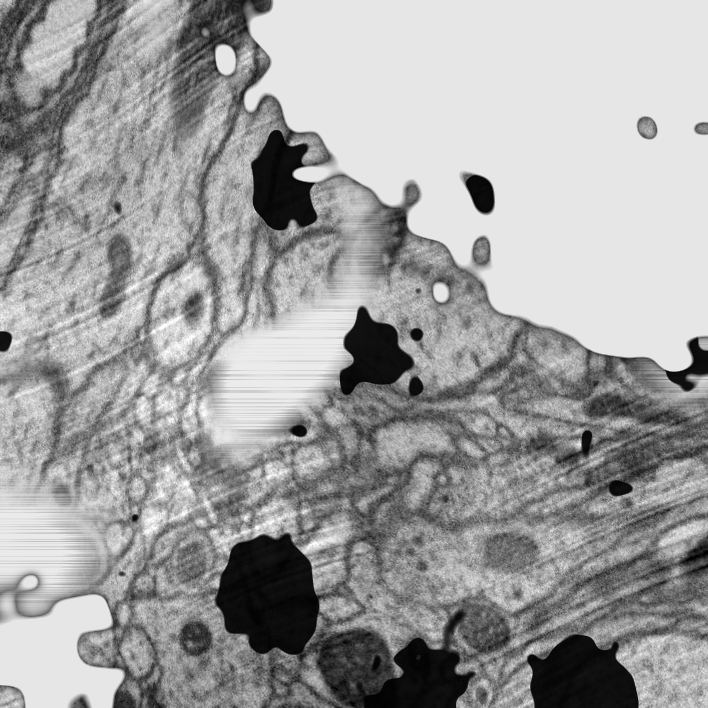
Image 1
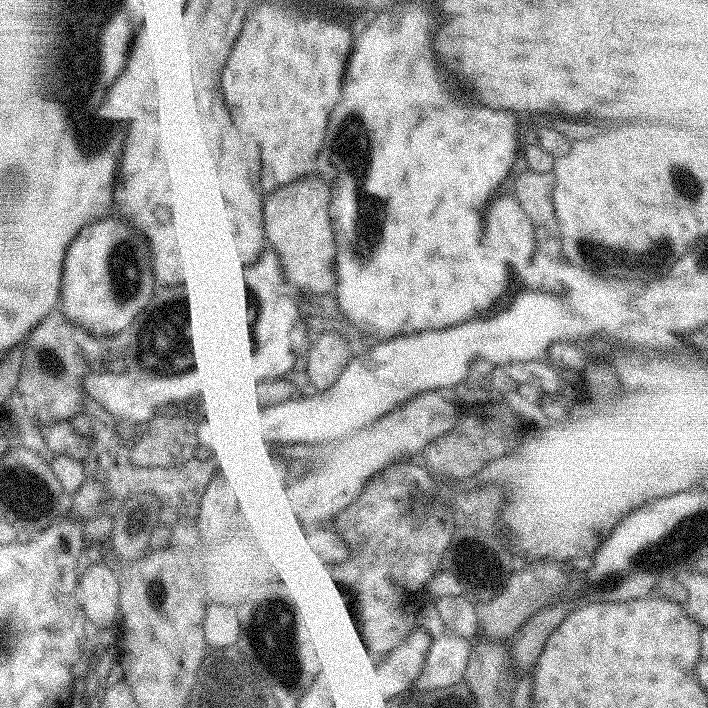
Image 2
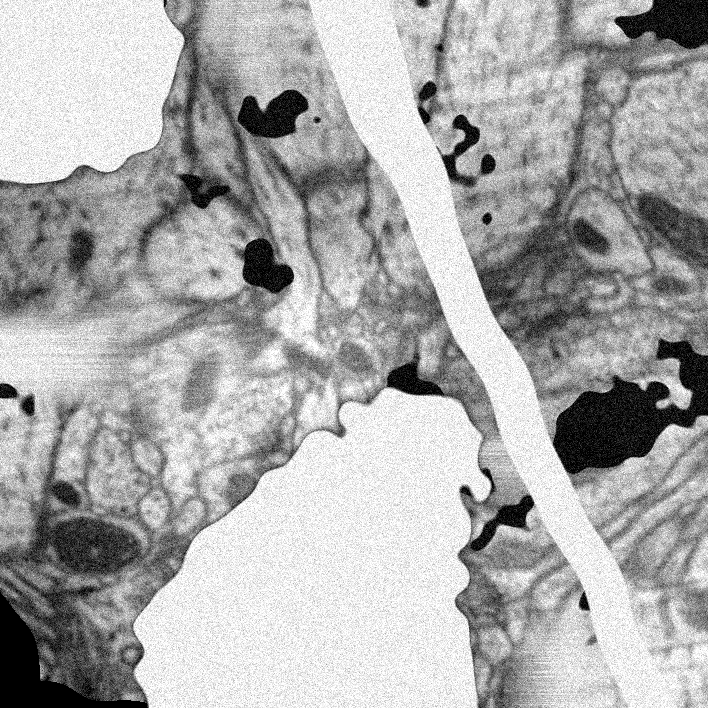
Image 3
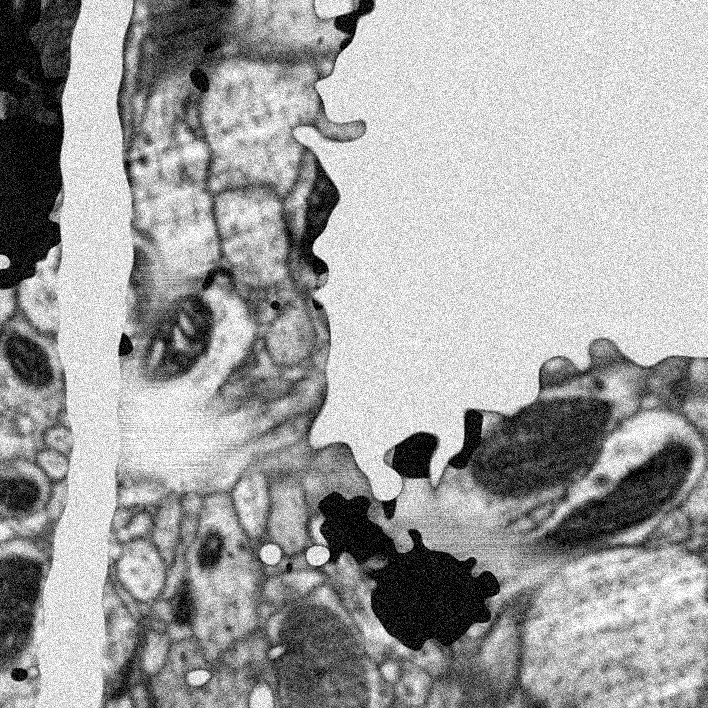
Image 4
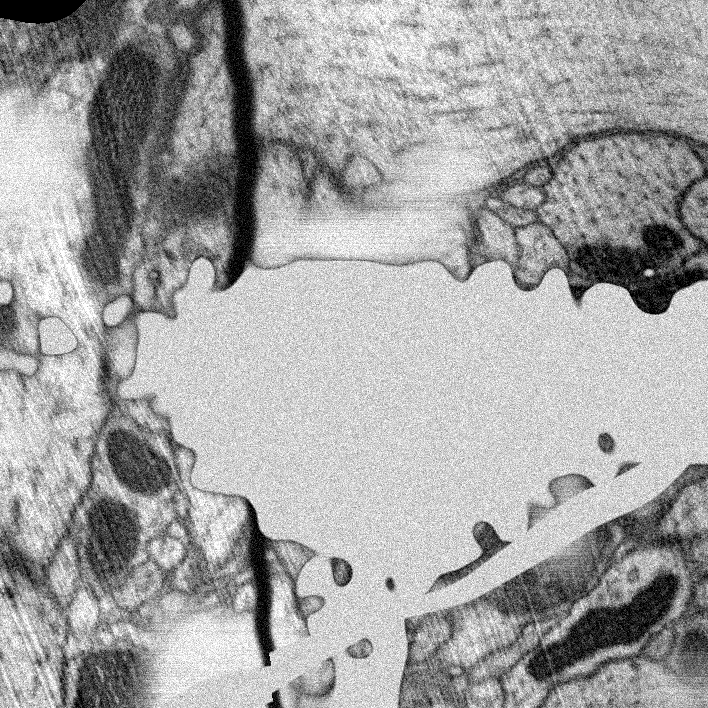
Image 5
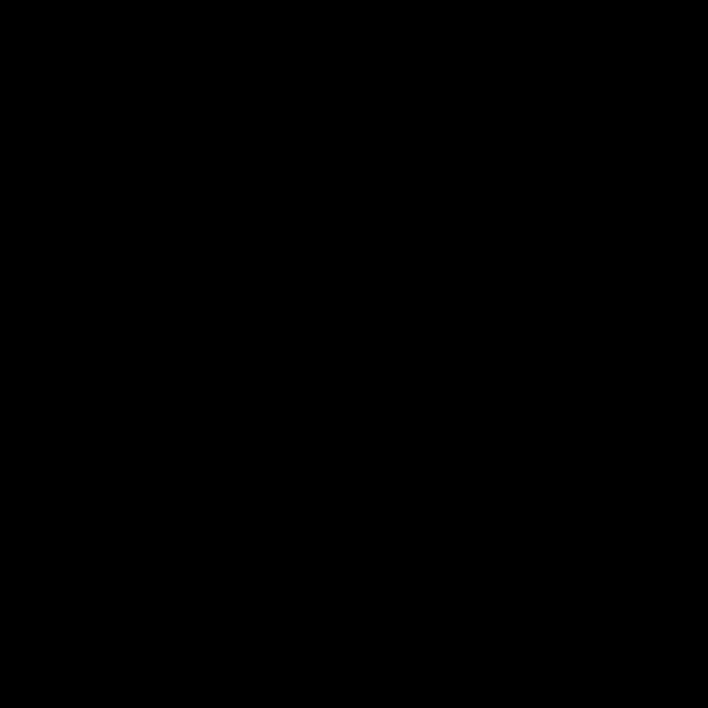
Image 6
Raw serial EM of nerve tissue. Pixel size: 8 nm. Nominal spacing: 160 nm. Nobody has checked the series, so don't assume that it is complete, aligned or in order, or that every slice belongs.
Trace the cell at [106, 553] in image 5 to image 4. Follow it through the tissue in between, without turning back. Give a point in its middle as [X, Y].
[19, 402]

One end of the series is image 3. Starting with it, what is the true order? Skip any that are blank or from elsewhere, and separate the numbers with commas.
3, 1, 2, 4, 5

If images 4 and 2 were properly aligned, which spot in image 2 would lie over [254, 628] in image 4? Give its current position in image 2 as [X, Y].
[185, 668]

